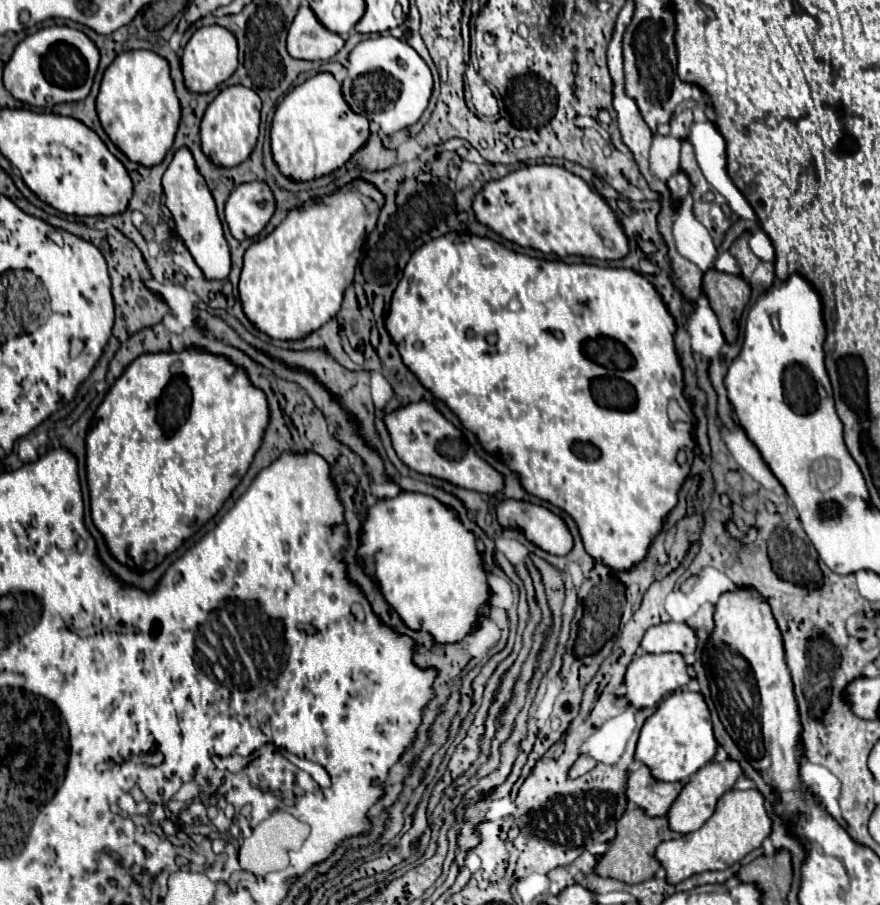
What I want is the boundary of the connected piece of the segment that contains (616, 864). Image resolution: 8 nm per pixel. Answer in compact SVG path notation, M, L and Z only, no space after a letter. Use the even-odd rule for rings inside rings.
M628 802L628 808L624 812L624 818L618 820L616 824L618 834L612 840L612 848L600 858L596 872L600 876L608 876L626 884L640 884L644 880L654 878L654 874L662 868L662 864L656 860L656 846L664 840L672 840L672 838L680 838L682 834L670 830L668 826L668 818L666 816L656 816L650 818L646 814L646 810L634 806L634 802Z

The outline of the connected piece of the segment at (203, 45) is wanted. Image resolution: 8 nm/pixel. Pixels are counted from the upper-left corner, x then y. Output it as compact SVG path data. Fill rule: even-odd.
M204 26L192 34L180 60L182 60L184 84L188 86L188 90L192 90L196 94L206 94L234 74L234 70L238 66L238 44L236 44L234 34L228 32L226 28Z

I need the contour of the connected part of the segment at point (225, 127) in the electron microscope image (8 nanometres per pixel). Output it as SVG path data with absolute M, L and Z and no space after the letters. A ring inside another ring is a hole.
M240 84L224 88L206 108L206 114L200 126L200 140L204 140L202 144L204 154L214 164L224 168L232 168L244 162L252 154L258 140L260 108L262 108L262 100L254 90Z

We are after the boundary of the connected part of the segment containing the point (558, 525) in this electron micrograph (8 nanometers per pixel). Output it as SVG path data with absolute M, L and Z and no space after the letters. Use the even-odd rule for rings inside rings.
M504 500L496 506L496 516L504 528L510 526L522 530L530 542L550 554L568 556L568 552L574 548L566 522L544 506L520 500Z

